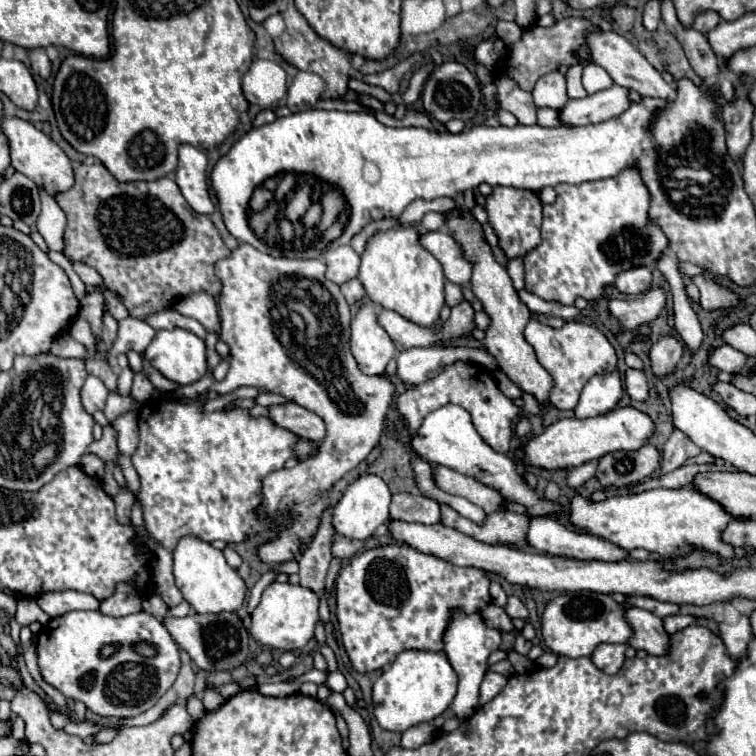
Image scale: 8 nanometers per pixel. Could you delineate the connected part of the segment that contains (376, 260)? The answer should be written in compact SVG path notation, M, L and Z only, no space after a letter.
M397 224L391 230L373 234L361 256L359 280L375 304L395 310L419 326L433 326L445 304L445 276L437 258L419 244L419 236L421 232L413 224Z

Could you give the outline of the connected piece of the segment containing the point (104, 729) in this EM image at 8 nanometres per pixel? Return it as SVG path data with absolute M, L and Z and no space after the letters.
M99 724L101 726L101 730L97 732L97 734L93 734L93 738L95 738L95 742L99 742L99 744L103 744L103 742L111 742L115 736L117 736L117 726L113 726L113 724Z

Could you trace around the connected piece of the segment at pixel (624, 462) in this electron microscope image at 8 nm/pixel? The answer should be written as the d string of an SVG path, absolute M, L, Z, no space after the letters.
M645 444L633 452L611 452L599 460L597 478L603 486L631 486L643 482L659 466L659 452L653 444Z

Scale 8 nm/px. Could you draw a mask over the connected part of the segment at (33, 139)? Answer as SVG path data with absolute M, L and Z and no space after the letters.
M3 118L3 132L9 138L11 146L11 166L31 178L39 188L43 188L49 196L57 196L61 192L67 192L75 184L73 166L67 154L41 130L37 130L31 122L25 122L21 118Z

